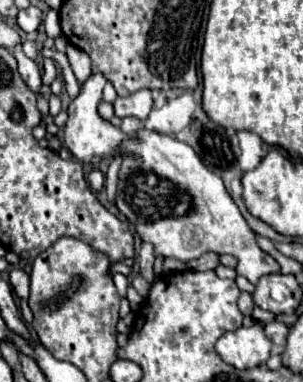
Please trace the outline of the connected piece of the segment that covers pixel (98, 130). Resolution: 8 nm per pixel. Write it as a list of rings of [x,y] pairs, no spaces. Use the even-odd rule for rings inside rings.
[[[98,73],[90,75],[84,81],[84,85],[80,89],[80,95],[68,107],[68,121],[66,121],[66,127],[64,127],[64,143],[66,143],[68,151],[72,153],[72,157],[78,163],[86,163],[86,165],[92,165],[92,167],[98,167],[104,157],[114,155],[120,149],[120,143],[126,137],[118,127],[114,127],[112,123],[104,121],[98,115],[98,103],[102,101],[104,85],[106,85],[106,79]]]

